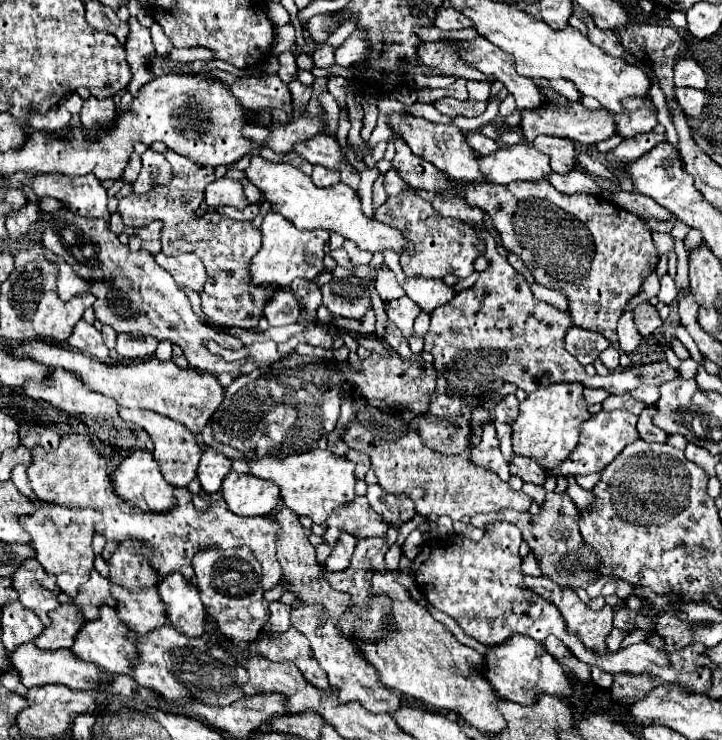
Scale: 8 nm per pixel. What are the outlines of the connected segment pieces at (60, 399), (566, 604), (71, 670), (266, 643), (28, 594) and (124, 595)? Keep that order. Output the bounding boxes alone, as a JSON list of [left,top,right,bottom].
[[25,367,117,417],[535,577,613,653],[7,643,109,691],[255,629,329,689],[13,557,61,625],[109,581,165,635]]

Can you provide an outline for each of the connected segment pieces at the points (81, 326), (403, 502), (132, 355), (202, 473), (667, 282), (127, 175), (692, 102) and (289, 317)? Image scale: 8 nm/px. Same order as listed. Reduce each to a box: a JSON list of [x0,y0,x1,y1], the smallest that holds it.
[[67,319,109,361],[367,483,415,525],[117,333,157,359],[199,447,231,493],[659,277,677,303],[123,159,141,183],[675,87,705,117],[265,289,301,327]]

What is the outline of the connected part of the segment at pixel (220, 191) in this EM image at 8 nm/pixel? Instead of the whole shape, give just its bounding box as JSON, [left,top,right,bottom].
[205,179,249,209]

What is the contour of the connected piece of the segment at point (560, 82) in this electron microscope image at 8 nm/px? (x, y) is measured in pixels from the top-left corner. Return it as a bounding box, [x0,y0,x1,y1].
[549,79,579,101]

